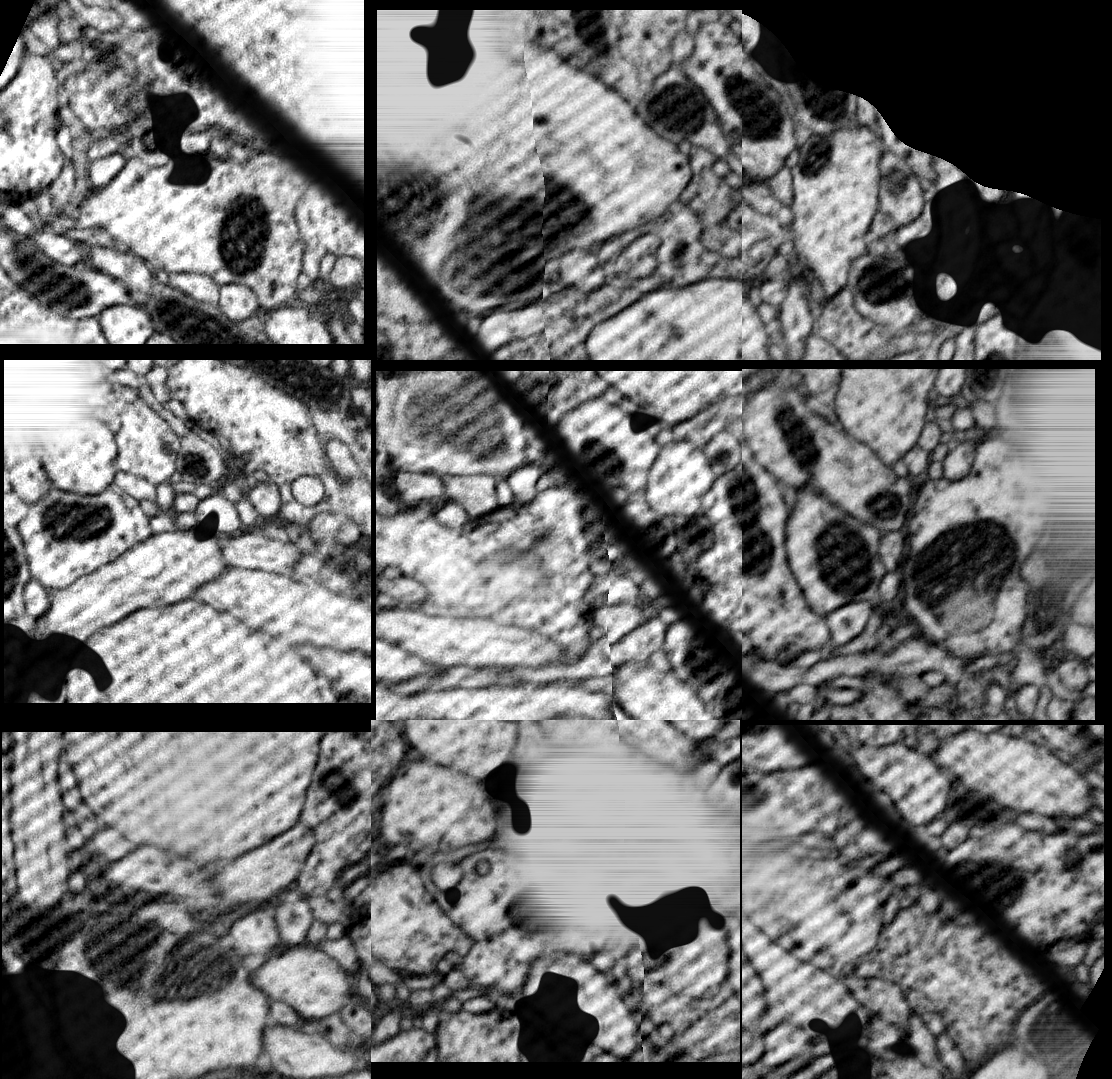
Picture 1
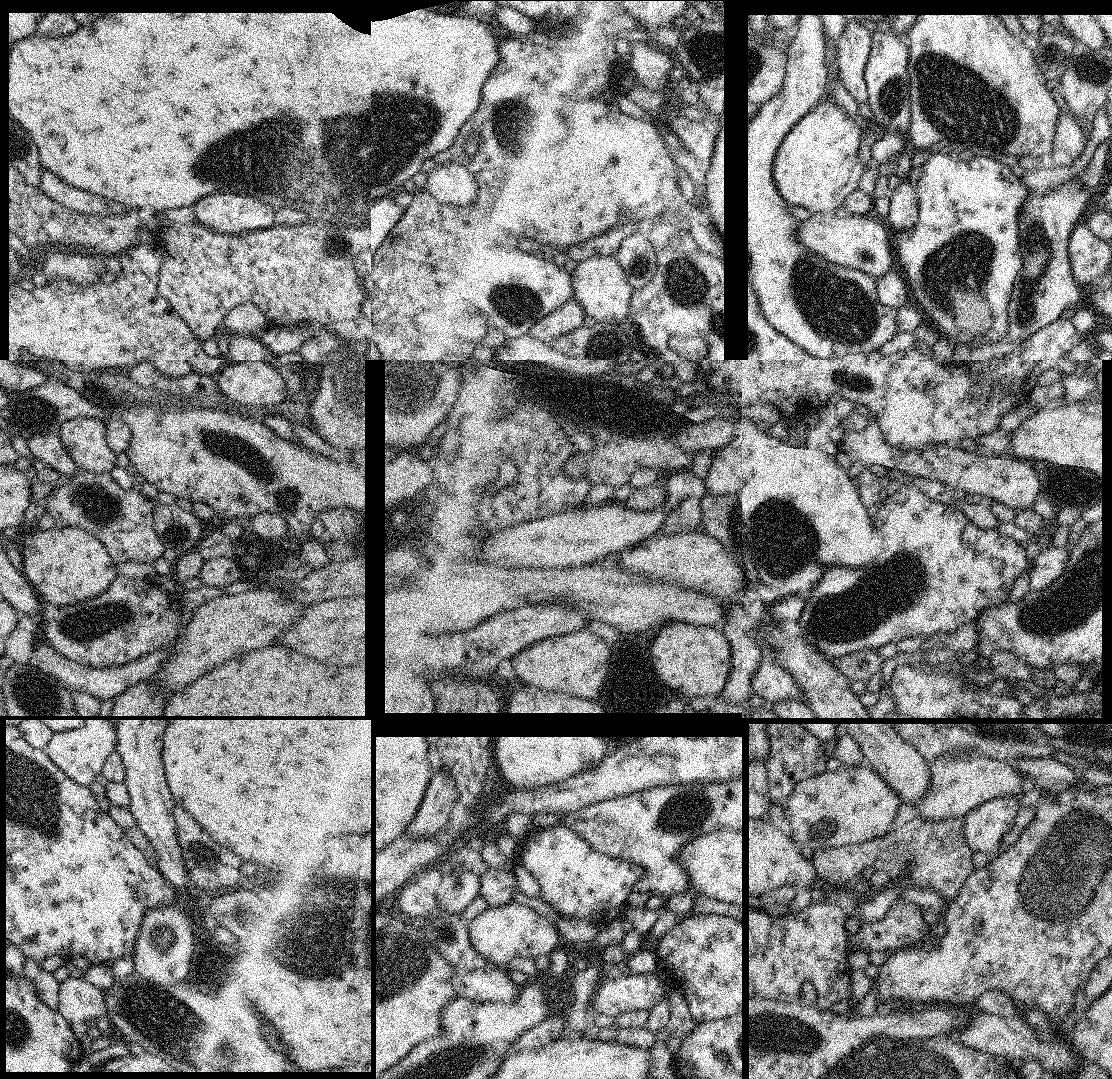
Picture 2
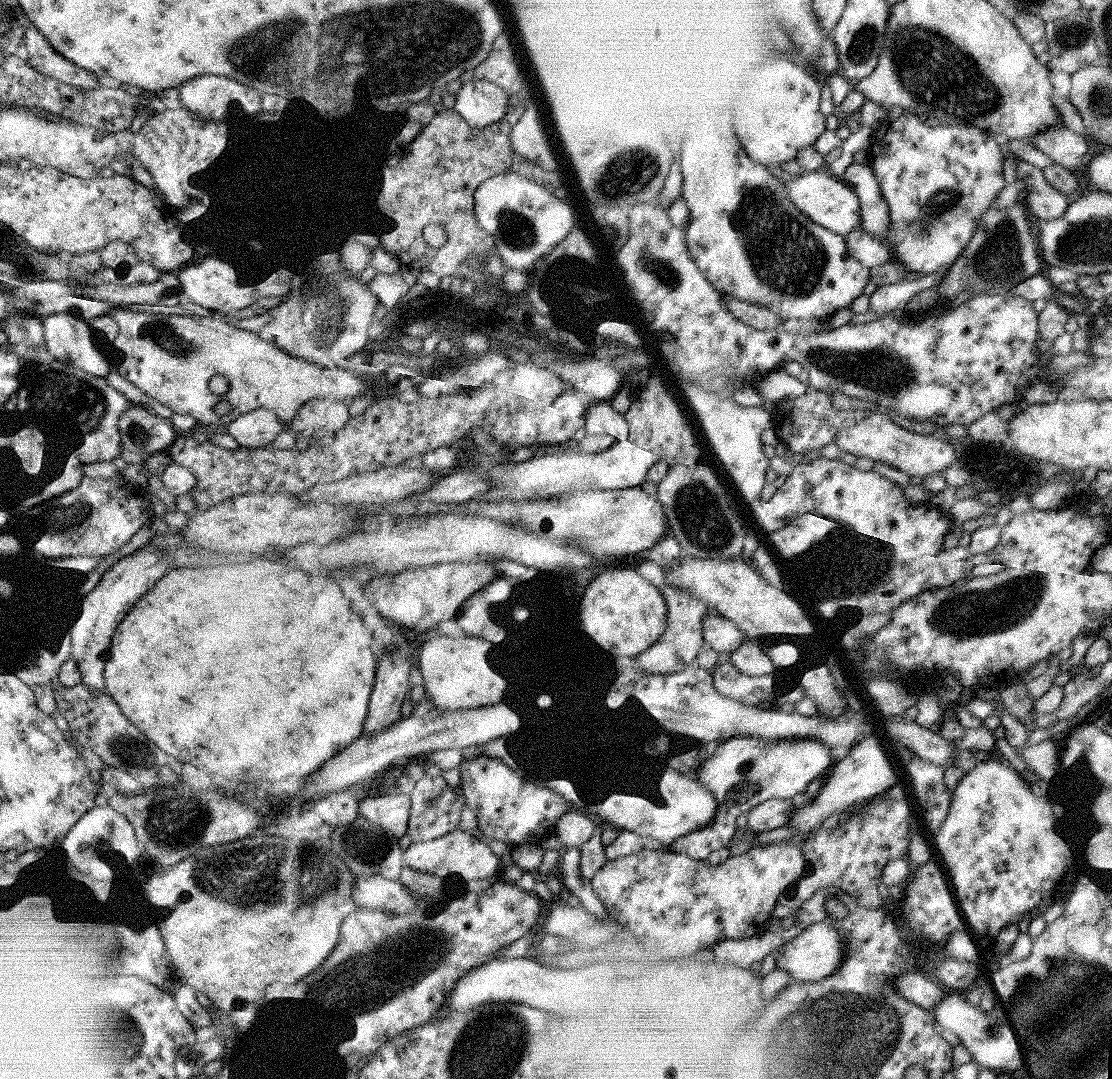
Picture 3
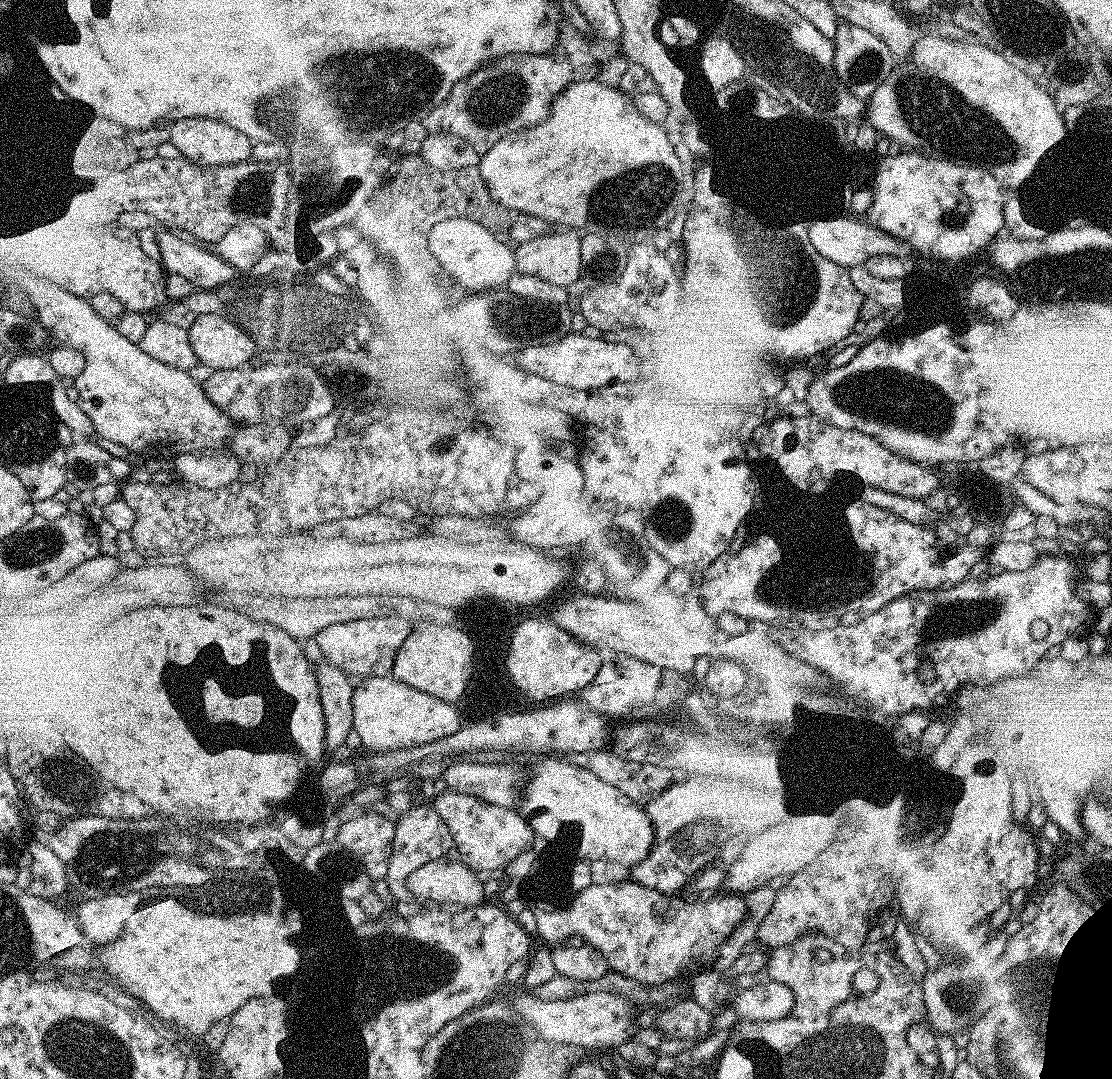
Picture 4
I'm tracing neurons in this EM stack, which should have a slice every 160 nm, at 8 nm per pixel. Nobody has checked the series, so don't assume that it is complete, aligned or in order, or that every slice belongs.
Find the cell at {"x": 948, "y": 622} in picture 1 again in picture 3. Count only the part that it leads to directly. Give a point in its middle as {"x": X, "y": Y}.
{"x": 938, "y": 180}

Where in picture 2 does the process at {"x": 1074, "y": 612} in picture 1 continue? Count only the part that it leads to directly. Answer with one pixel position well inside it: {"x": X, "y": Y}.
{"x": 1090, "y": 258}

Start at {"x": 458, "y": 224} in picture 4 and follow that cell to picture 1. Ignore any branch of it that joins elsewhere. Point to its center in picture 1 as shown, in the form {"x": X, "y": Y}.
{"x": 603, "y": 445}

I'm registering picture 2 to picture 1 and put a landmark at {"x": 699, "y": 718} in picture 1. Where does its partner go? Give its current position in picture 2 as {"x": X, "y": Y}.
{"x": 748, "y": 569}

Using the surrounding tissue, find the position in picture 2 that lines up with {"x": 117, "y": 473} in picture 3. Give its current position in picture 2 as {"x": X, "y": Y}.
{"x": 143, "y": 567}

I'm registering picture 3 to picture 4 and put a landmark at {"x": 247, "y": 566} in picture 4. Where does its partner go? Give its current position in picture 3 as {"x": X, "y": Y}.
{"x": 298, "y": 522}

